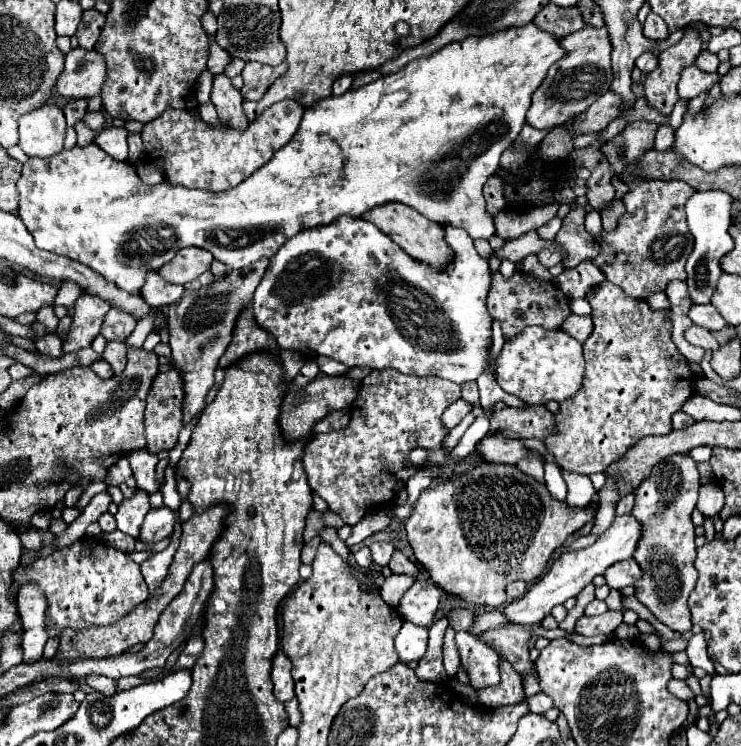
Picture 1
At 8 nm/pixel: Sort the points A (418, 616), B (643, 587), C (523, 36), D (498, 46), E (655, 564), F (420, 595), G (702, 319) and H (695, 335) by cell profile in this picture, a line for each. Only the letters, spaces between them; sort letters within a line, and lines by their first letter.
A F
B E
C D
G
H

